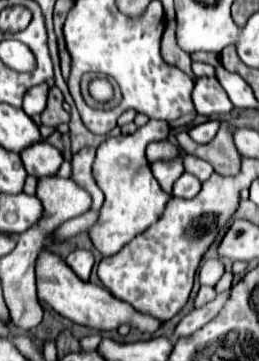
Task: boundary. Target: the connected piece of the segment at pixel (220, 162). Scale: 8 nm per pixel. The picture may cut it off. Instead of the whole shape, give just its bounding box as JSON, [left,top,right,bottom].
[176,124,242,176]

